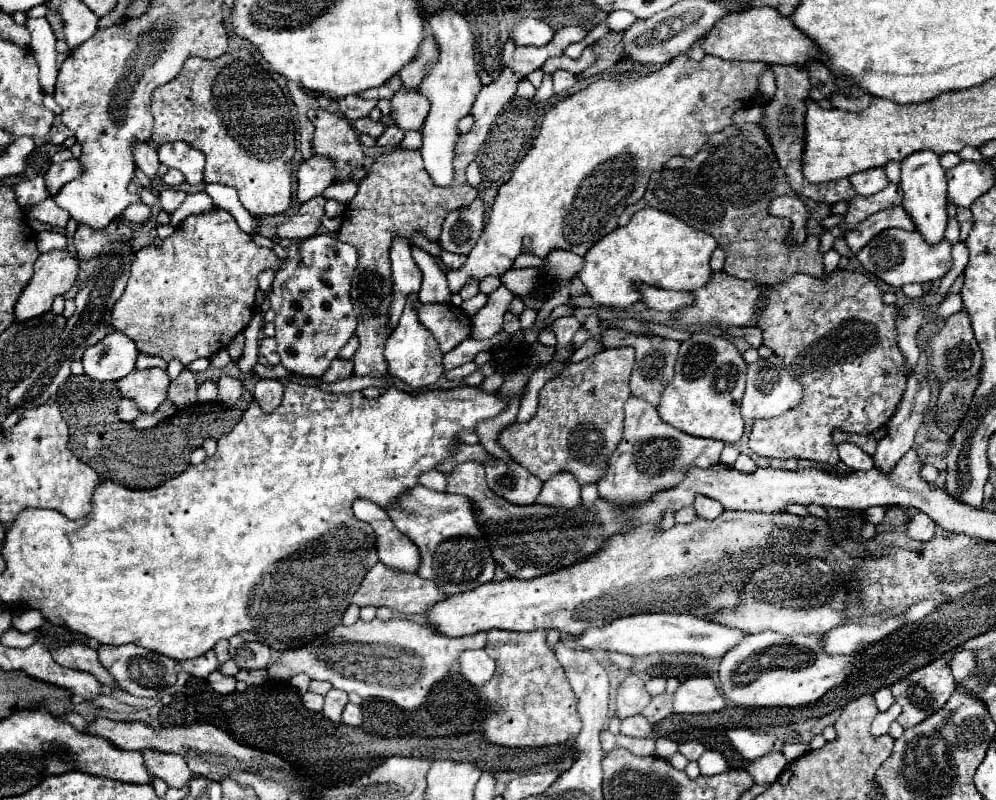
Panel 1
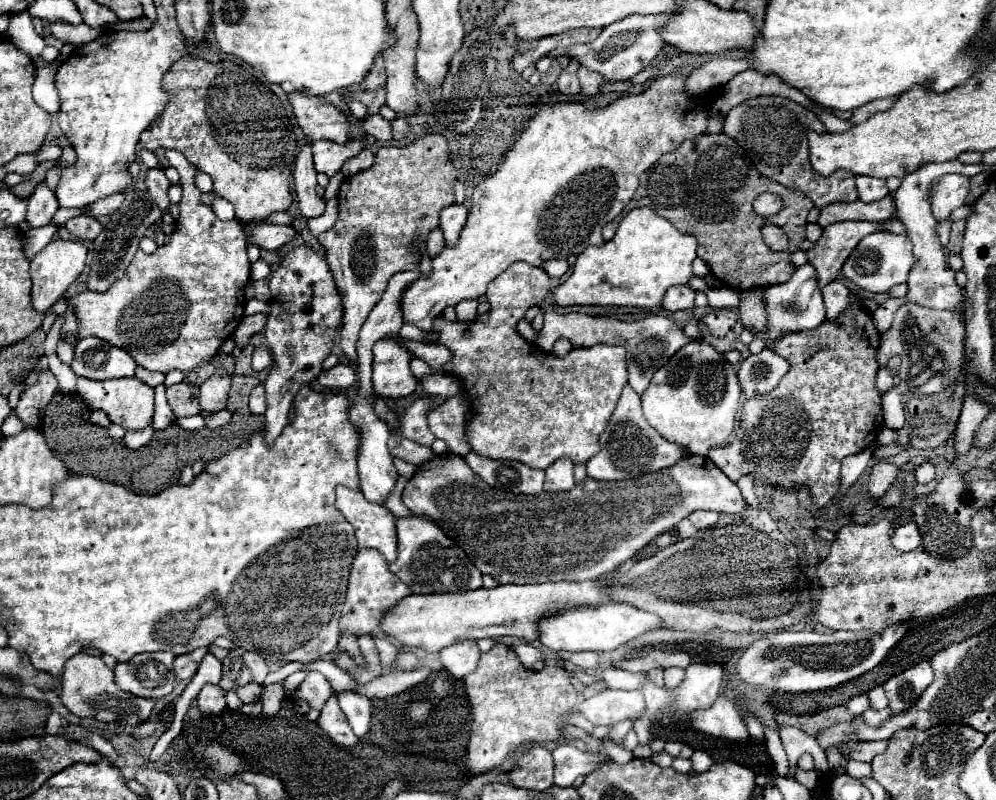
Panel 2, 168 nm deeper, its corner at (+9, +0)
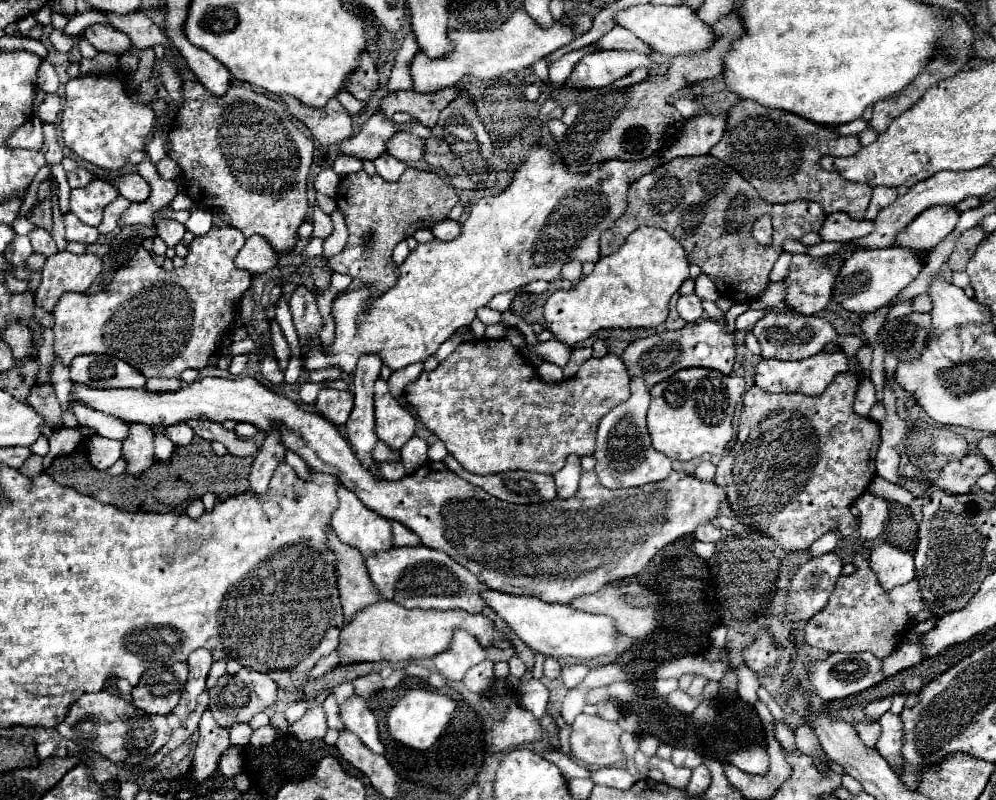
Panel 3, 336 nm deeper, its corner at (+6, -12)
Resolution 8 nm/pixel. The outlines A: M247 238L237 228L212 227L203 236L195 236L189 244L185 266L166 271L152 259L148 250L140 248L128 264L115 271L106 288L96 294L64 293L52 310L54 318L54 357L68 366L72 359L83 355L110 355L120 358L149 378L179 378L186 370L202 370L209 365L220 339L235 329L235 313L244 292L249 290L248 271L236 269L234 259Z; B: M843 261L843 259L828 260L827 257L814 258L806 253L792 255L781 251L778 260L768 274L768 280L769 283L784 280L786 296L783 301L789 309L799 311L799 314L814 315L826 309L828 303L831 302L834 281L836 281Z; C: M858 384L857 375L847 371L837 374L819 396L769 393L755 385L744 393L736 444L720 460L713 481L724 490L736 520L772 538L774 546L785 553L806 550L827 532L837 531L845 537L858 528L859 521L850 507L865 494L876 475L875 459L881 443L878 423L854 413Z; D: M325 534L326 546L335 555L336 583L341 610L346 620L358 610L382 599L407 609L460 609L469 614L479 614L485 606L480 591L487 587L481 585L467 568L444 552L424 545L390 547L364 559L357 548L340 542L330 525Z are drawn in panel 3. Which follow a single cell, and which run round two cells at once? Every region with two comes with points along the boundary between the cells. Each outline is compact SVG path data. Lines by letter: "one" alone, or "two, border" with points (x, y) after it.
A: one
B: two, border (793, 255), (787, 264), (787, 272), (783, 277), (784, 279)
C: one
D: two, border (365, 559), (364, 564), (368, 576), (378, 594), (383, 598)

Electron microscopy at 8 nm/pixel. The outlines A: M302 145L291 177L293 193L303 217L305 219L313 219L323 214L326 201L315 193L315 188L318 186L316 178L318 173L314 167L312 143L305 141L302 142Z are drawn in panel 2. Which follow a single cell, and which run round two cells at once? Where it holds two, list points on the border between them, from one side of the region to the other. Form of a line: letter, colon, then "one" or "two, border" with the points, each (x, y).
A: one

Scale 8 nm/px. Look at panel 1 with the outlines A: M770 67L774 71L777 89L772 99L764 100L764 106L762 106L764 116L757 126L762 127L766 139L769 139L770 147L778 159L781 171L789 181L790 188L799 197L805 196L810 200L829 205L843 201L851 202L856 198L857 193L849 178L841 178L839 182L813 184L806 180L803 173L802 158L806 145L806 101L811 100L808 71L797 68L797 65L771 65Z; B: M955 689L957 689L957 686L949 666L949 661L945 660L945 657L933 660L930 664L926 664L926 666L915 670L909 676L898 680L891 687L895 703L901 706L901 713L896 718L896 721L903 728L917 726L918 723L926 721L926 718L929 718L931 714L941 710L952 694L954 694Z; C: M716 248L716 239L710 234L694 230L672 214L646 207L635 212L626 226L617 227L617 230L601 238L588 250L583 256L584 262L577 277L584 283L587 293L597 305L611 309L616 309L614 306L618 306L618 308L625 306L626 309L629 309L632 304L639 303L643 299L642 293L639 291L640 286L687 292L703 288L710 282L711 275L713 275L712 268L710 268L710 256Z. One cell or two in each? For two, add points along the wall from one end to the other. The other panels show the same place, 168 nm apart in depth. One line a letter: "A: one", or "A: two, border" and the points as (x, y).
A: one
B: one
C: one

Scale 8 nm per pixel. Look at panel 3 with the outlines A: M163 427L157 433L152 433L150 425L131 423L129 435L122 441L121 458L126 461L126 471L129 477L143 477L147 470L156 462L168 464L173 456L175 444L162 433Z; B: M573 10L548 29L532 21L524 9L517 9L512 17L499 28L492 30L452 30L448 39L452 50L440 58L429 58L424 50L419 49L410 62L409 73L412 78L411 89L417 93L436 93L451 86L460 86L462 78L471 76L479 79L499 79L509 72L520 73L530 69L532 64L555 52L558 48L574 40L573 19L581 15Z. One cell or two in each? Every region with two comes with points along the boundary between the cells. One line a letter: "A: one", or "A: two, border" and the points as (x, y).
A: two, border (155, 433), (153, 442), (155, 458), (157, 460)
B: one

